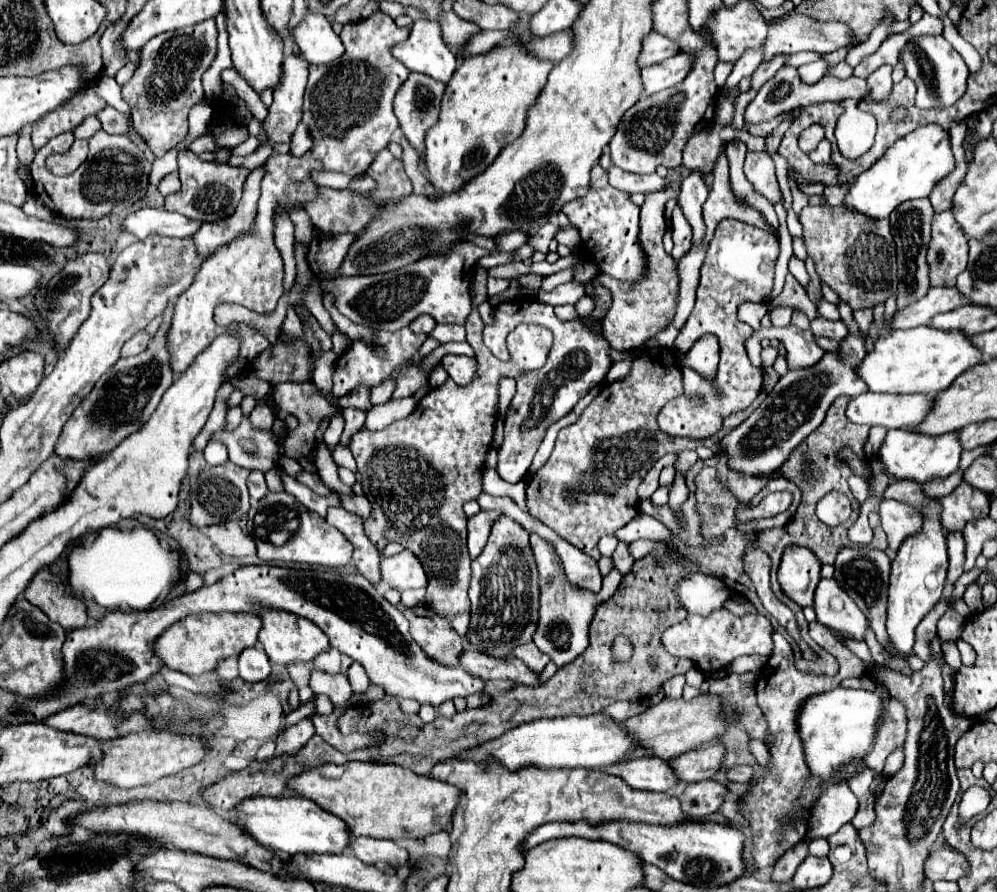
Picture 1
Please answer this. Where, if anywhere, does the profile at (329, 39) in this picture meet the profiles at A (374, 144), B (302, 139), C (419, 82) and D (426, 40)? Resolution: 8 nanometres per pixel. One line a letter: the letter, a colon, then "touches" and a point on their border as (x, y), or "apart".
A: touches (335, 59)
B: apart
C: apart
D: apart

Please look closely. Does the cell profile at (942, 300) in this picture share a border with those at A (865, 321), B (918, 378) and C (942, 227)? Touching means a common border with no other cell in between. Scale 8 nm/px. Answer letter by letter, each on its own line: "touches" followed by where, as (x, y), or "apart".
A: apart
B: touches (909, 328)
C: touches (943, 285)

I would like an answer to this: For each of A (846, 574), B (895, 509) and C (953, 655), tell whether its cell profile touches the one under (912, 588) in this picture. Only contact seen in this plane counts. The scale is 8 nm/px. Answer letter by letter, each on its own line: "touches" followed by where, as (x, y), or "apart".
A: touches (887, 602)
B: touches (912, 534)
C: apart

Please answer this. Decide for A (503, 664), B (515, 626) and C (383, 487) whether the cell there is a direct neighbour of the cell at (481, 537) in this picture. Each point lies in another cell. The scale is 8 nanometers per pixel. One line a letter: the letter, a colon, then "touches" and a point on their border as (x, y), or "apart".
A: apart
B: touches (488, 537)
C: touches (466, 540)

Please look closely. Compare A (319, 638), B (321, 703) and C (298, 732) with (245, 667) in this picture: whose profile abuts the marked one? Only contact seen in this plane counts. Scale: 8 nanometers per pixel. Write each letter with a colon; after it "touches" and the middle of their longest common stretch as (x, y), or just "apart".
A: touches (266, 654)
B: apart
C: apart

